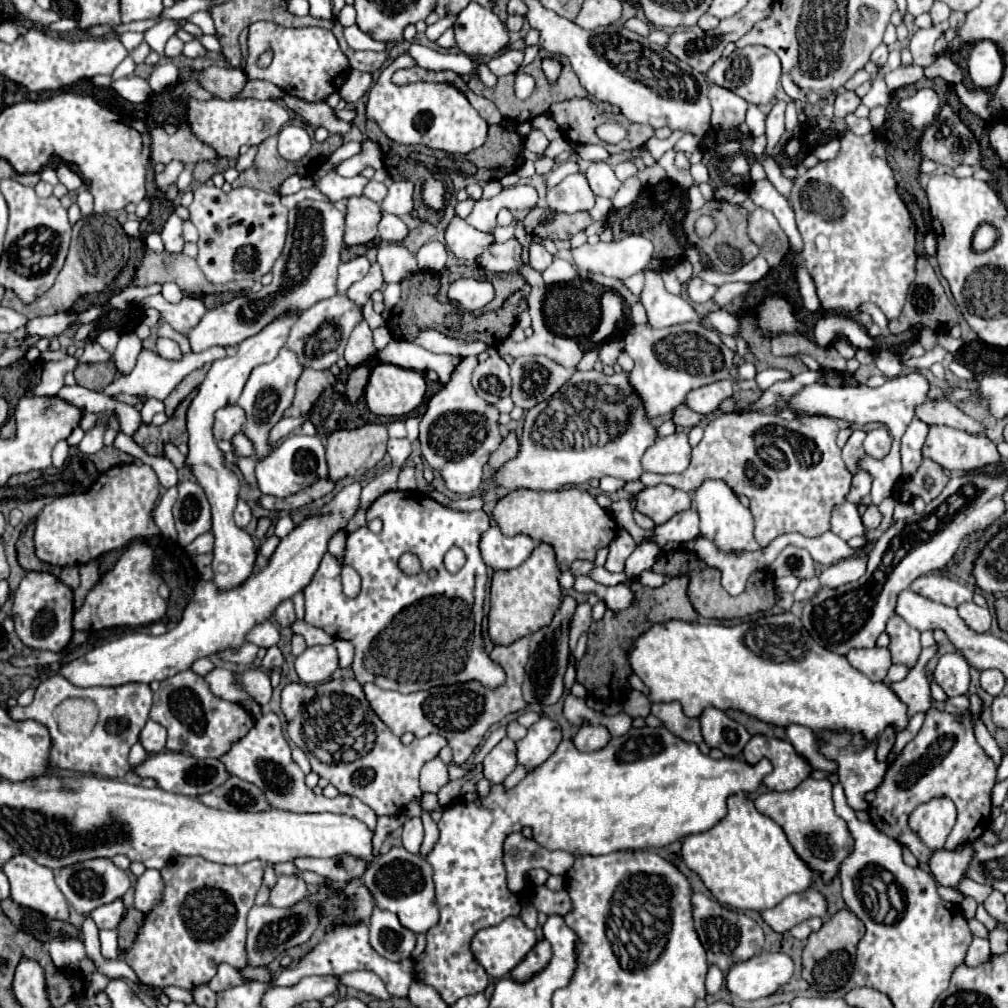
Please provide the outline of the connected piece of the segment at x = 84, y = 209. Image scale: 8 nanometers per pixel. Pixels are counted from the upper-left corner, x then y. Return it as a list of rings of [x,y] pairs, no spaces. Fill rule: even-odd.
[[[81,190],[81,192],[79,192],[79,196],[77,196],[77,204],[79,204],[83,216],[93,214],[93,196],[91,196],[89,190]]]

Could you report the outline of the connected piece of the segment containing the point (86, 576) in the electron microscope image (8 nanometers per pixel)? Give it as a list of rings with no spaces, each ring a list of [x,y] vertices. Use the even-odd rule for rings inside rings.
[[[89,562],[89,564],[81,566],[81,584],[75,590],[75,610],[81,608],[87,592],[97,584],[99,578],[101,578],[101,574],[99,574],[99,568],[97,568],[97,562]]]

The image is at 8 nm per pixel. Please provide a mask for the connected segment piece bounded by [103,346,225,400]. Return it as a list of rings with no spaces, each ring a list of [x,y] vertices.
[[[213,346],[213,348],[209,348],[209,350],[203,350],[201,354],[189,352],[189,354],[185,354],[185,356],[183,356],[181,360],[177,360],[177,362],[165,360],[165,358],[161,358],[159,354],[155,354],[155,352],[151,352],[151,350],[143,350],[143,352],[139,354],[139,358],[137,358],[137,366],[133,368],[133,372],[131,372],[129,376],[117,378],[117,380],[111,382],[109,386],[105,386],[105,388],[103,388],[103,394],[115,396],[117,392],[121,392],[121,394],[131,394],[131,396],[147,396],[147,398],[165,400],[165,398],[171,394],[171,390],[177,386],[177,382],[181,382],[181,378],[185,378],[185,374],[189,374],[189,372],[201,368],[201,366],[207,364],[207,362],[215,362],[215,360],[219,360],[219,358],[225,358],[225,348],[221,348],[221,346]]]

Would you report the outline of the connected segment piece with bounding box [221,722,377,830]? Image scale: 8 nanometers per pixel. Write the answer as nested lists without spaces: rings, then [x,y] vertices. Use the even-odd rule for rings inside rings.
[[[257,722],[257,726],[253,730],[249,730],[249,734],[245,738],[235,742],[233,750],[229,750],[229,754],[225,754],[221,758],[221,762],[225,762],[225,768],[233,776],[253,782],[255,786],[265,790],[271,808],[281,808],[281,810],[289,810],[289,812],[307,812],[307,814],[313,814],[313,812],[347,814],[347,816],[355,816],[357,820],[365,822],[369,830],[373,830],[377,826],[377,816],[373,814],[373,810],[369,810],[369,806],[365,806],[355,796],[339,794],[337,798],[331,798],[331,800],[329,798],[325,800],[323,796],[315,796],[311,792],[311,788],[305,786],[305,774],[291,758],[291,748],[283,736],[281,722],[279,722],[279,734],[267,734],[267,732],[269,732],[269,726],[265,722]]]

